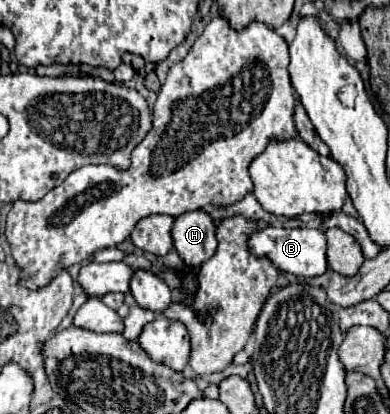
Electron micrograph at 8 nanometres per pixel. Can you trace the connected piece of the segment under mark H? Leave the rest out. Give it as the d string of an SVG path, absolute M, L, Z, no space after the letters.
M203 210L179 214L175 216L171 230L173 246L187 264L199 266L215 254L215 228L213 218Z

